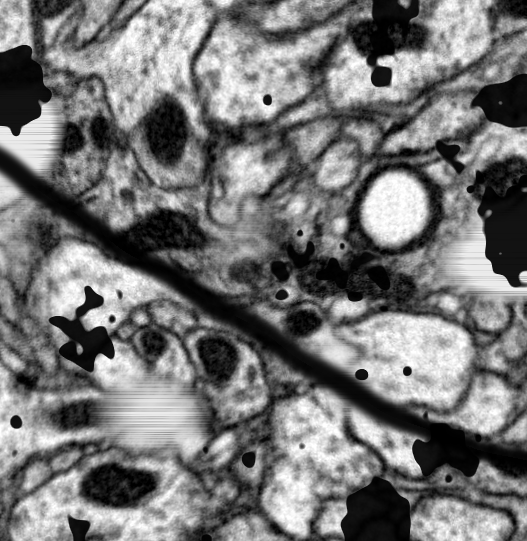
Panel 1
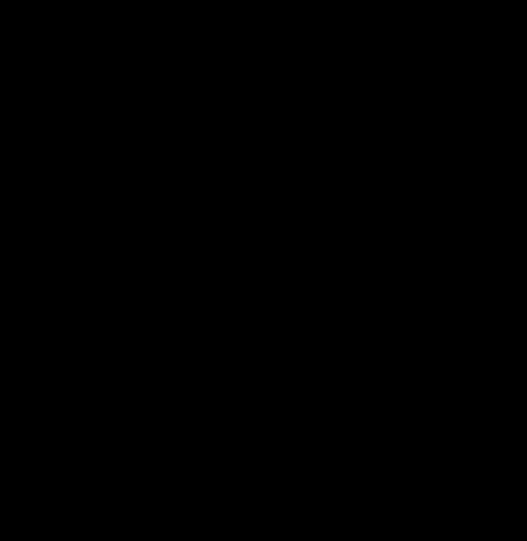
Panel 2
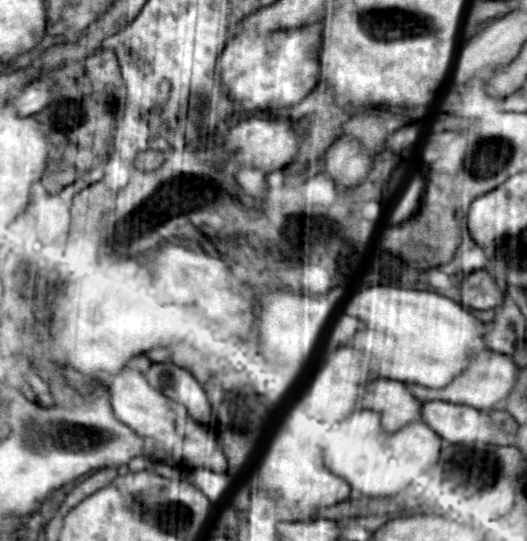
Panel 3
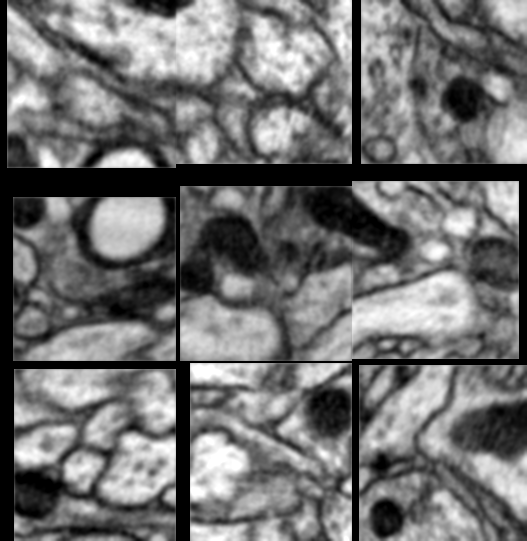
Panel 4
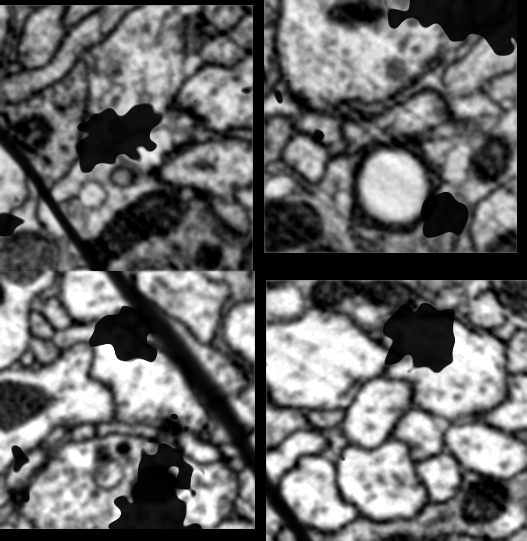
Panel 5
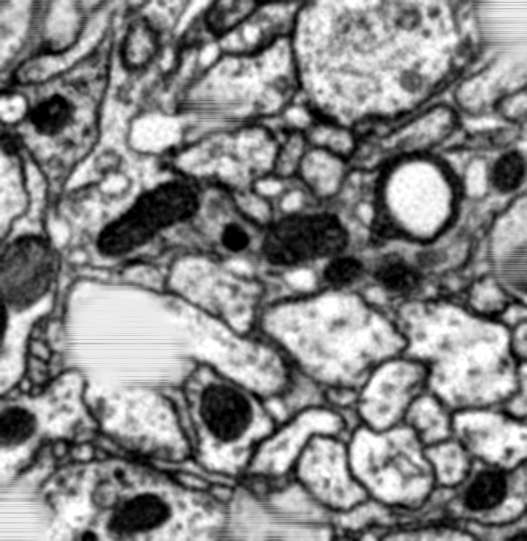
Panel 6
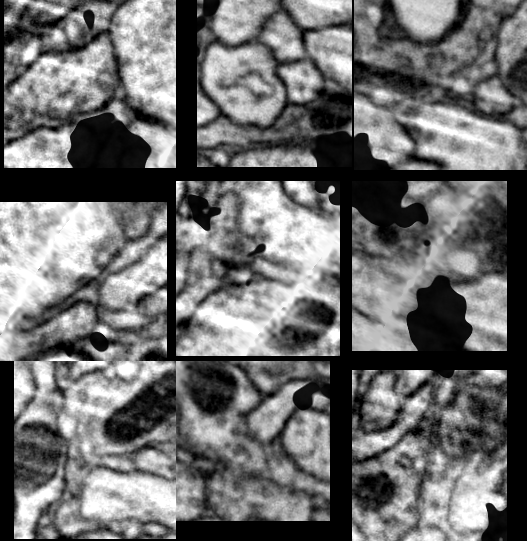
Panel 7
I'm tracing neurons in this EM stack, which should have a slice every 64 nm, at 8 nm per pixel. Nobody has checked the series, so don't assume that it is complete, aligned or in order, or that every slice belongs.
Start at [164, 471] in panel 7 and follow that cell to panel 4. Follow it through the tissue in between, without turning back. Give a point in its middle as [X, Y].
[384, 274]

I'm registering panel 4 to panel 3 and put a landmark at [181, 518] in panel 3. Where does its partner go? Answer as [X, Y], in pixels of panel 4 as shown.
[384, 514]

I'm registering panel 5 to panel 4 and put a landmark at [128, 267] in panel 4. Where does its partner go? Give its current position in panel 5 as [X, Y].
[389, 233]

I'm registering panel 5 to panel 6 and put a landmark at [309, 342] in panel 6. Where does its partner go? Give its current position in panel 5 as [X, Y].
[293, 367]

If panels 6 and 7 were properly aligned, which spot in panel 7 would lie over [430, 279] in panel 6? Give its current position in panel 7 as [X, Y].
[437, 81]

